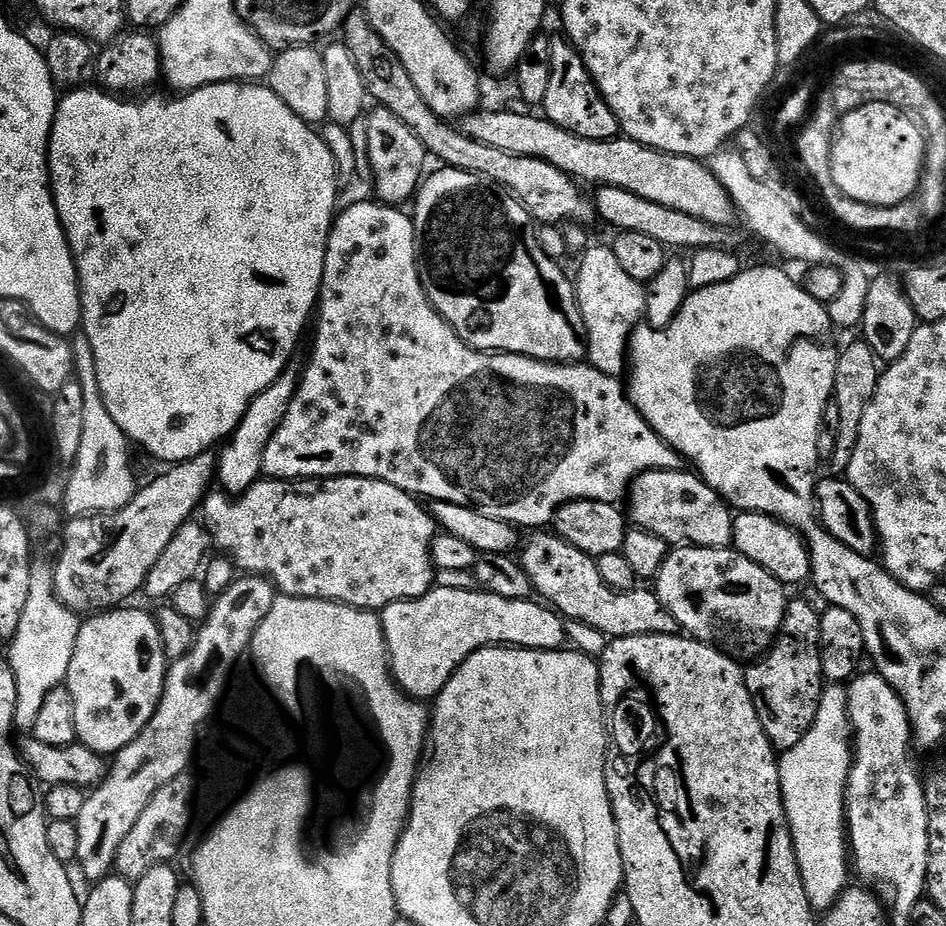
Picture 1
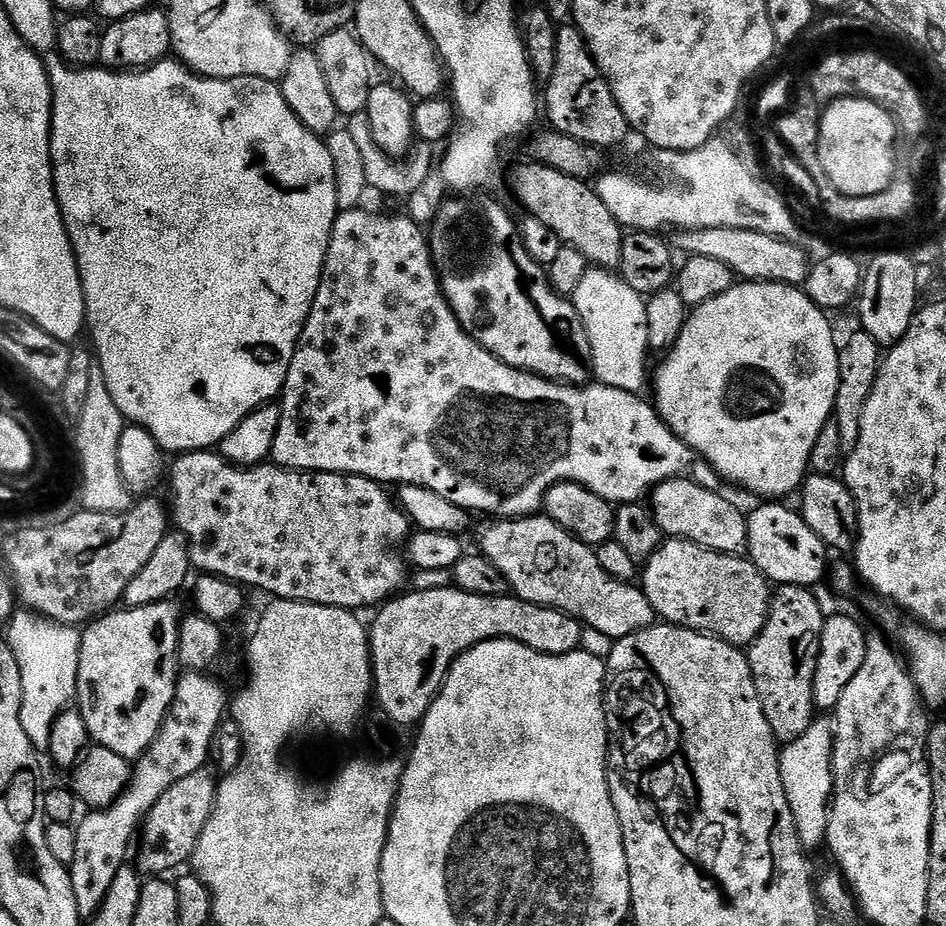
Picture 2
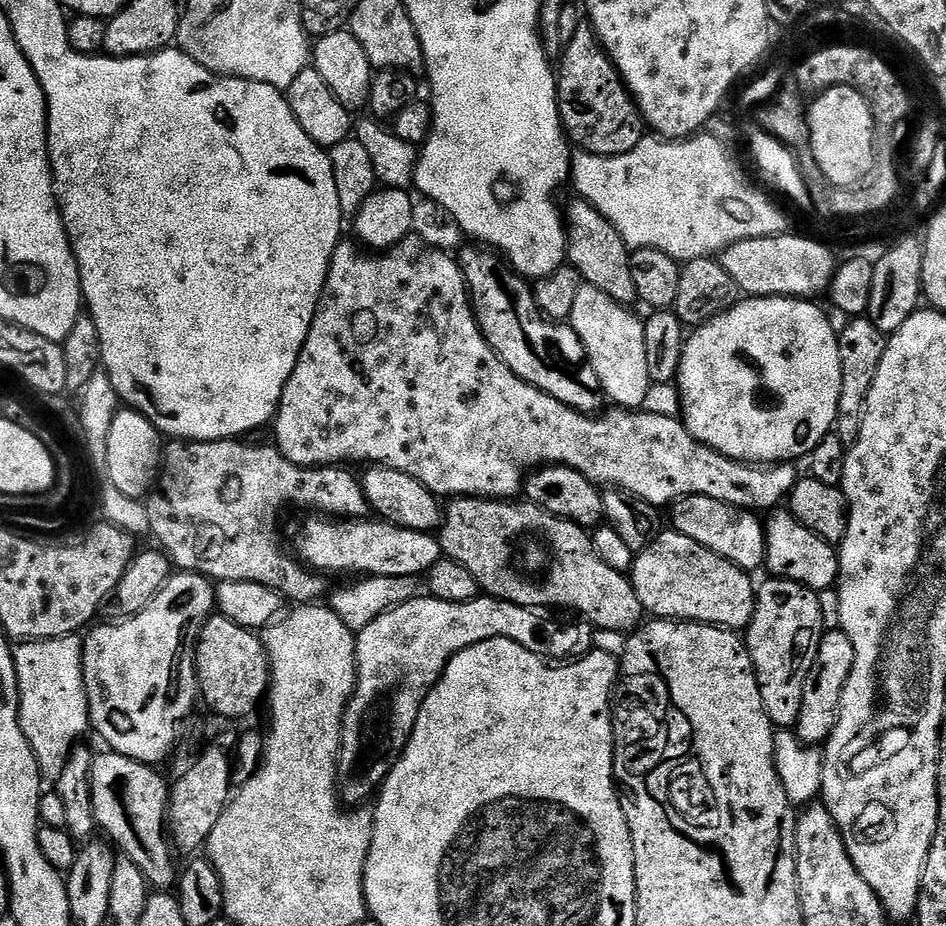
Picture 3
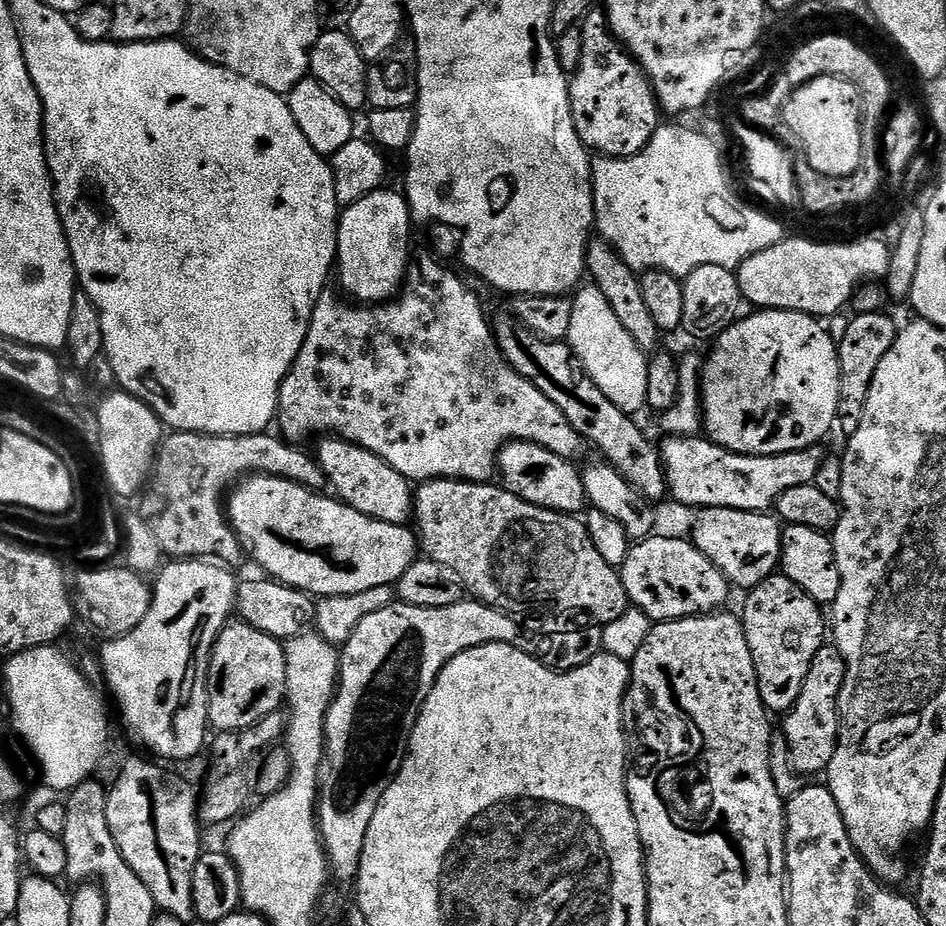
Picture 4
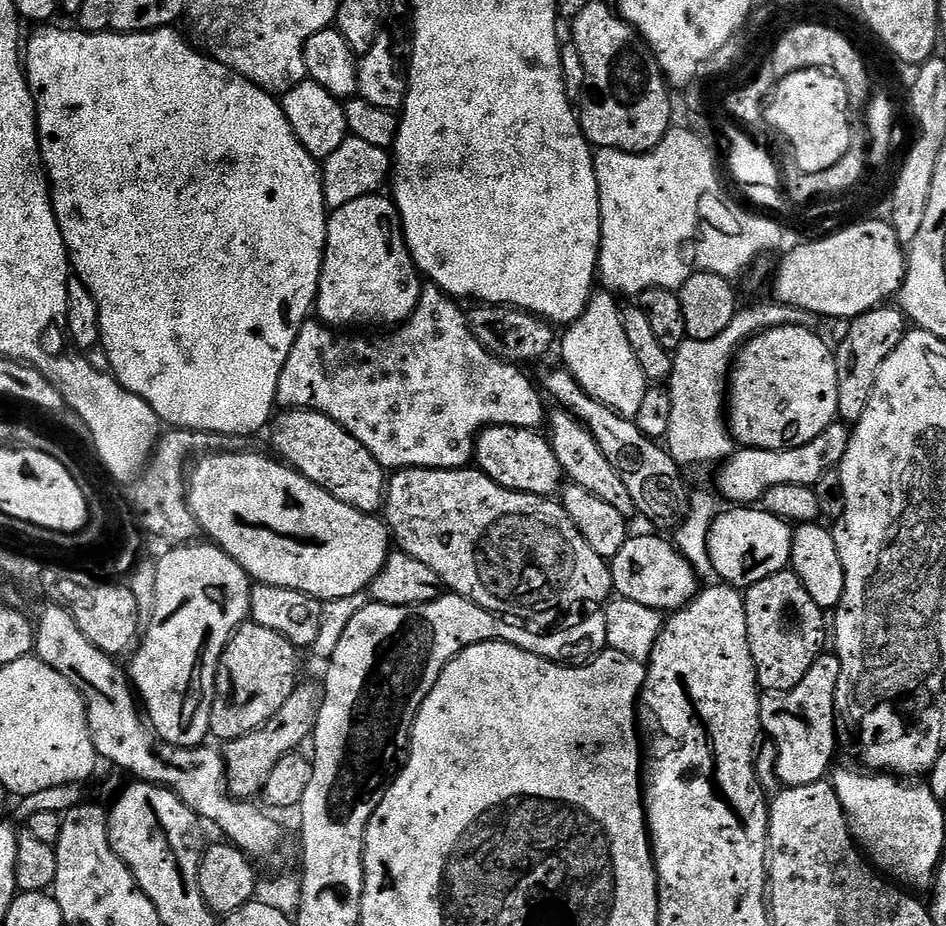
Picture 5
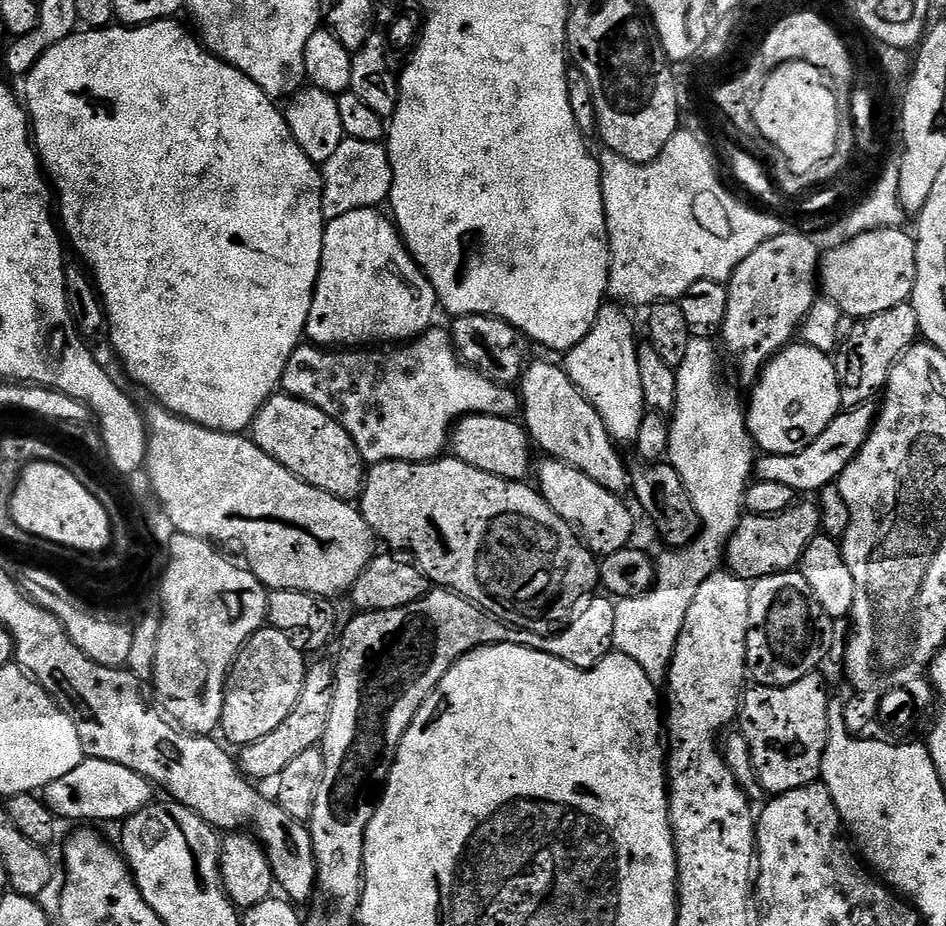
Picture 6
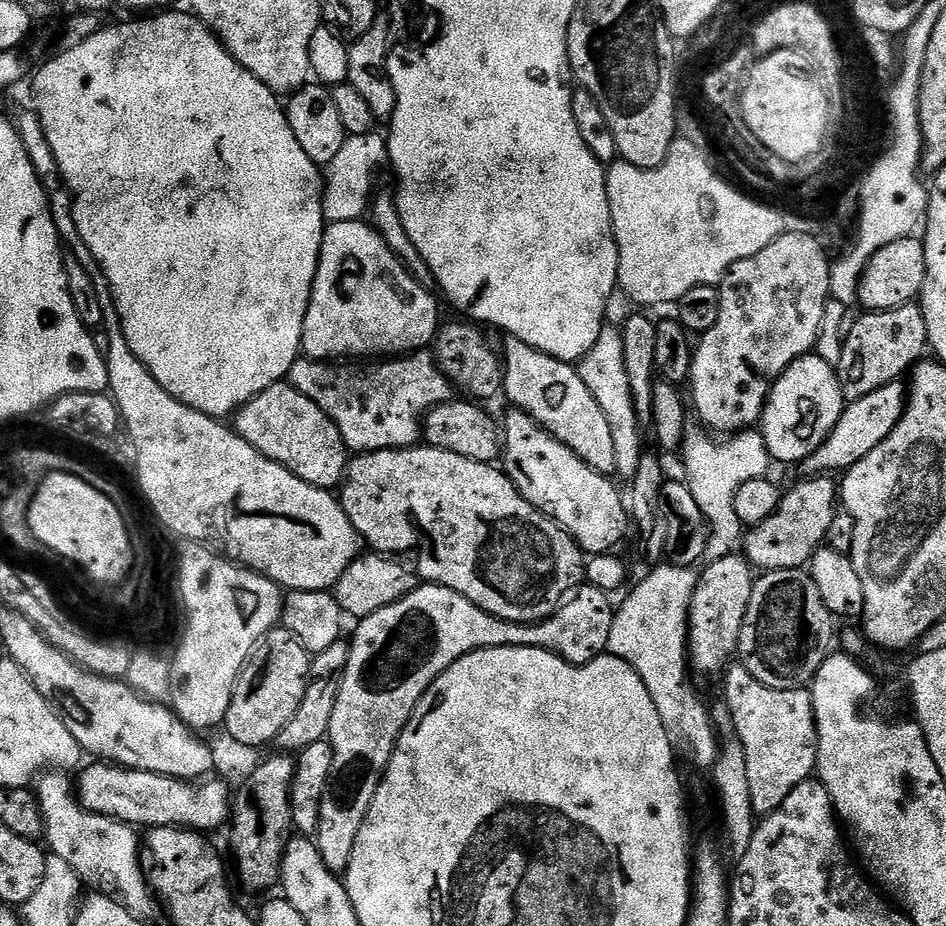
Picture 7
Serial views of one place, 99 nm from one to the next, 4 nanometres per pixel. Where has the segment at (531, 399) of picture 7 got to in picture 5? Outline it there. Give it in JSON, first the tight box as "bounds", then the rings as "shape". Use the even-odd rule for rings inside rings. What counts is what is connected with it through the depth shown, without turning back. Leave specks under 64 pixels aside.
{"bounds":[546,410,637,518],"shape":[[[556,410],[553,413],[553,416],[551,413],[547,417],[546,432],[551,439],[552,449],[562,466],[565,477],[571,483],[582,486],[584,490],[590,490],[590,494],[598,494],[598,498],[602,498],[602,502],[614,506],[614,510],[618,510],[618,514],[629,518],[635,517],[637,510],[634,506],[634,498],[630,498],[630,490],[626,490],[626,482],[622,482],[622,474],[618,474],[618,470],[614,470],[614,466],[610,466],[606,454],[602,454],[598,442],[590,434],[590,430],[586,430],[586,426],[582,426],[582,422],[578,422],[566,411]]]}

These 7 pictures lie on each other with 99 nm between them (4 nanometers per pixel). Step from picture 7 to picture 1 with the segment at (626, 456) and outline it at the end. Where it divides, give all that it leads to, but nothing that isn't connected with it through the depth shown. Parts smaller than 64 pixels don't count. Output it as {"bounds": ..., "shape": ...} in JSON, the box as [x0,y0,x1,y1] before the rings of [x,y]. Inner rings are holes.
{"bounds":[574,246,646,377],"shape":[[[610,246],[604,248],[589,247],[579,257],[580,269],[574,272],[574,283],[576,286],[576,301],[580,303],[580,313],[584,323],[584,339],[588,342],[587,363],[597,368],[607,376],[623,377],[626,372],[626,357],[630,352],[630,341],[632,332],[644,320],[644,306],[646,303],[646,288],[630,274],[614,258],[614,250]]]}

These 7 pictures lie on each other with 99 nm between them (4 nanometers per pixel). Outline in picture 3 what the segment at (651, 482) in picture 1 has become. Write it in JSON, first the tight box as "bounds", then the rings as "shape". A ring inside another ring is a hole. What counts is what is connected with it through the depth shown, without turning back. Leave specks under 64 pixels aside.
{"bounds":[671,496,766,573],"shape":[[[688,496],[684,500],[677,500],[671,505],[671,527],[686,538],[694,538],[706,550],[734,562],[743,572],[755,573],[755,568],[765,567],[764,555],[766,542],[764,541],[764,525],[761,517],[755,511],[741,510],[732,504],[718,502],[714,498],[705,496]]]}

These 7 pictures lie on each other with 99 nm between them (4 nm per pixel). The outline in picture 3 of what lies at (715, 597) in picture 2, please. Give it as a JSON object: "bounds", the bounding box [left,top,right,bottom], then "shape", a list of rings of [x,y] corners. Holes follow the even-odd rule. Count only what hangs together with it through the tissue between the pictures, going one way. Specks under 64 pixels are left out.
{"bounds":[630,530,757,630],"shape":[[[675,530],[661,531],[656,541],[633,559],[630,579],[645,613],[653,617],[698,624],[715,624],[717,628],[733,630],[747,629],[752,621],[757,589],[757,585],[752,584],[753,577],[743,572],[734,562],[706,550],[706,546],[694,542],[694,538],[686,538]]]}

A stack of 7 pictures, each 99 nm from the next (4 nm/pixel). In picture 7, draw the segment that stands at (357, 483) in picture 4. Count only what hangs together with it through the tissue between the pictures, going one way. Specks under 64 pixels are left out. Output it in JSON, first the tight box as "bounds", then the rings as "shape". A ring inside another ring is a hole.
{"bounds":[234,382,350,490],"shape":[[[281,382],[262,390],[251,402],[244,405],[239,412],[235,413],[234,430],[246,442],[250,442],[266,458],[278,462],[290,474],[302,478],[302,482],[310,482],[310,486],[322,488],[325,490],[336,490],[343,485],[350,463],[350,453],[348,447],[344,444],[342,434],[334,422],[306,394],[302,394],[293,384]]]}

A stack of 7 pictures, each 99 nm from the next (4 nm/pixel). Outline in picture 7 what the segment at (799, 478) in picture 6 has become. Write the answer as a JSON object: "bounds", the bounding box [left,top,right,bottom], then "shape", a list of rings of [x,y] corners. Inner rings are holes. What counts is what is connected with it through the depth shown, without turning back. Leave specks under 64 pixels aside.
{"bounds":[802,380,909,477],"shape":[[[895,380],[874,390],[874,394],[866,394],[866,398],[851,401],[840,415],[838,426],[826,438],[826,442],[822,442],[822,446],[818,446],[814,454],[810,454],[802,461],[802,468],[808,471],[805,473],[809,477],[843,474],[858,462],[862,462],[862,458],[866,458],[866,454],[870,454],[870,450],[874,450],[878,442],[885,440],[890,430],[894,430],[894,426],[898,426],[898,422],[904,417],[909,389],[905,385],[903,388],[902,385],[900,380]]]}

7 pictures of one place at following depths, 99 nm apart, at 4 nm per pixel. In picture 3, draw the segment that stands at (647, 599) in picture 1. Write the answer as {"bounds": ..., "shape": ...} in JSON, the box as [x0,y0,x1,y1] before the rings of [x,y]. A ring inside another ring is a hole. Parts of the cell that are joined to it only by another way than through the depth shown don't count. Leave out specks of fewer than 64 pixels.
{"bounds":[438,496,646,634],"shape":[[[462,496],[451,501],[452,504],[443,509],[442,523],[438,529],[438,539],[443,555],[459,562],[462,566],[466,566],[466,570],[470,570],[470,574],[474,574],[474,578],[479,582],[481,589],[489,596],[497,596],[499,600],[506,602],[514,602],[520,604],[524,608],[533,610],[548,610],[544,608],[573,608],[576,612],[581,612],[583,619],[591,624],[593,629],[599,630],[618,630],[619,632],[628,634],[633,630],[641,627],[642,621],[645,619],[646,613],[642,602],[638,598],[638,594],[634,590],[631,579],[625,573],[618,570],[610,570],[610,566],[606,566],[606,562],[602,562],[602,558],[598,558],[598,554],[592,549],[592,541],[589,533],[578,527],[574,522],[558,518],[554,514],[544,511],[536,504],[521,502],[521,504],[512,504],[511,499],[507,500],[490,500],[479,496]]]}

